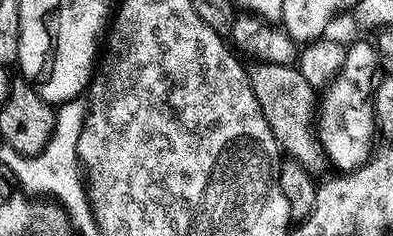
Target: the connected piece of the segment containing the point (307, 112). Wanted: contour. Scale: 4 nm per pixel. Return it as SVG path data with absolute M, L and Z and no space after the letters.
M252 60L246 69L250 88L254 88L254 100L258 100L258 108L262 108L262 116L266 116L266 124L270 124L270 132L274 132L281 151L298 160L313 176L323 175L324 166L327 167L329 161L315 136L314 109L318 96L313 86L306 84L296 66Z

